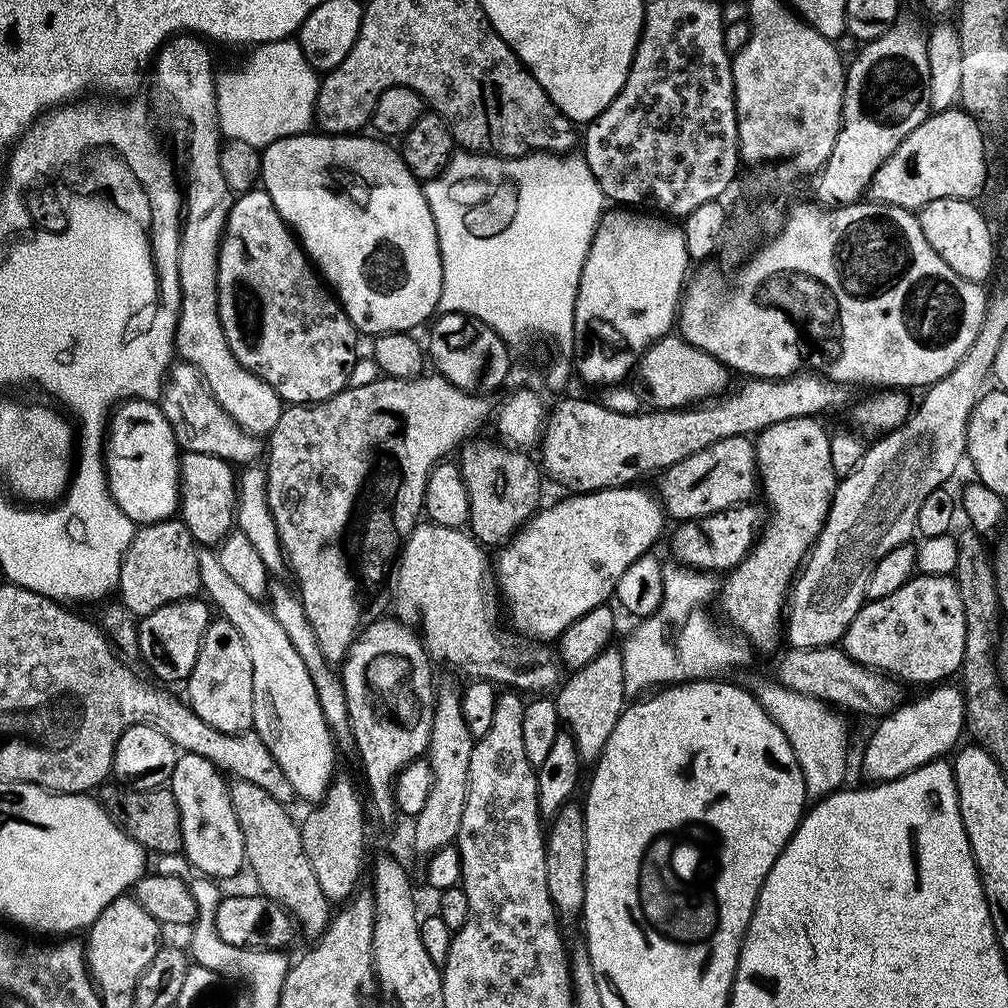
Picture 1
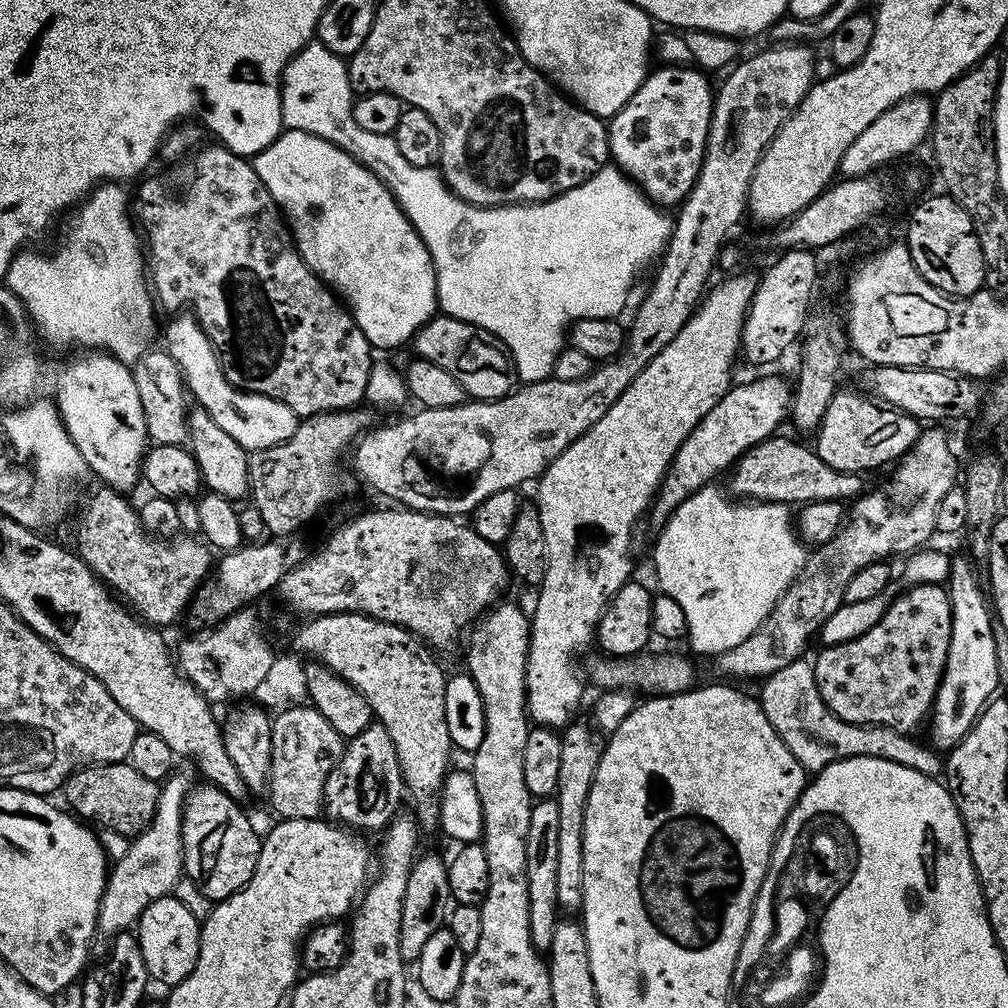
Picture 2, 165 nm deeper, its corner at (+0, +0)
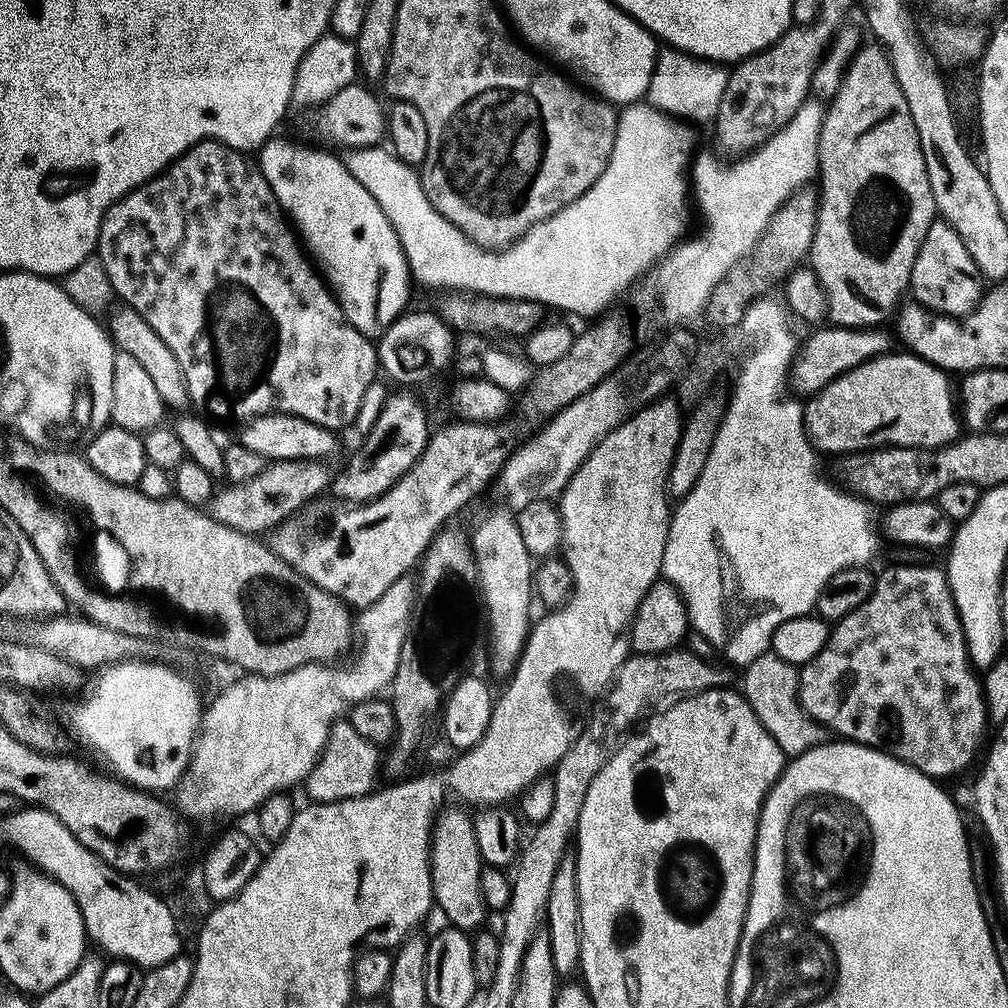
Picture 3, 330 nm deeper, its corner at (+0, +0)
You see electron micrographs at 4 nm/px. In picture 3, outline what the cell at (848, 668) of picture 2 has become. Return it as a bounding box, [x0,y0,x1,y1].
[796,564,990,778]

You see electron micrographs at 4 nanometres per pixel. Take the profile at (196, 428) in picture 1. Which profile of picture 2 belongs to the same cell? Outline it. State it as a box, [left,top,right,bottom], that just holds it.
[132,350,189,445]

